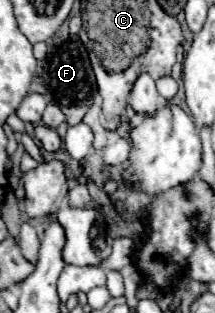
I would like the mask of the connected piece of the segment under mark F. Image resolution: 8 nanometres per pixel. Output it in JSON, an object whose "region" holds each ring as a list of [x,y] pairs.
{"region":[[[57,34],[55,38],[51,38],[47,42],[49,46],[49,52],[47,52],[47,58],[43,62],[43,82],[45,82],[45,88],[51,98],[53,104],[57,104],[63,114],[67,116],[67,122],[69,126],[75,126],[83,120],[85,112],[89,110],[89,106],[93,104],[93,90],[95,90],[95,74],[91,70],[91,62],[89,62],[89,56],[87,56],[87,50],[85,46],[81,44],[79,36],[61,36]]]}

